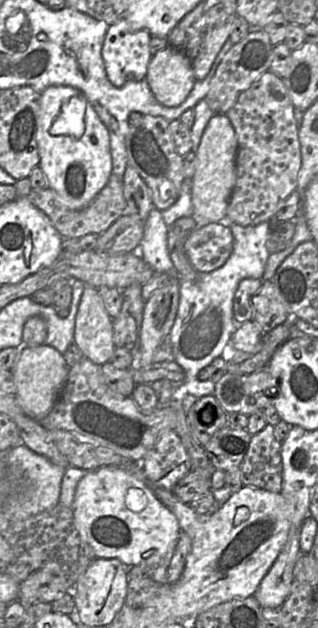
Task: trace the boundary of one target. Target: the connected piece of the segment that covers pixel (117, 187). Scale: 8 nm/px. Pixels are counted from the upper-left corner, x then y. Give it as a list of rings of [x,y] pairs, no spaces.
[[[110,175],[107,184],[95,198],[82,209],[69,208],[62,198],[51,188],[33,189],[27,195],[28,200],[51,221],[54,228],[63,238],[80,238],[87,234],[101,234],[118,218],[125,215],[127,202],[123,193],[123,178]]]

